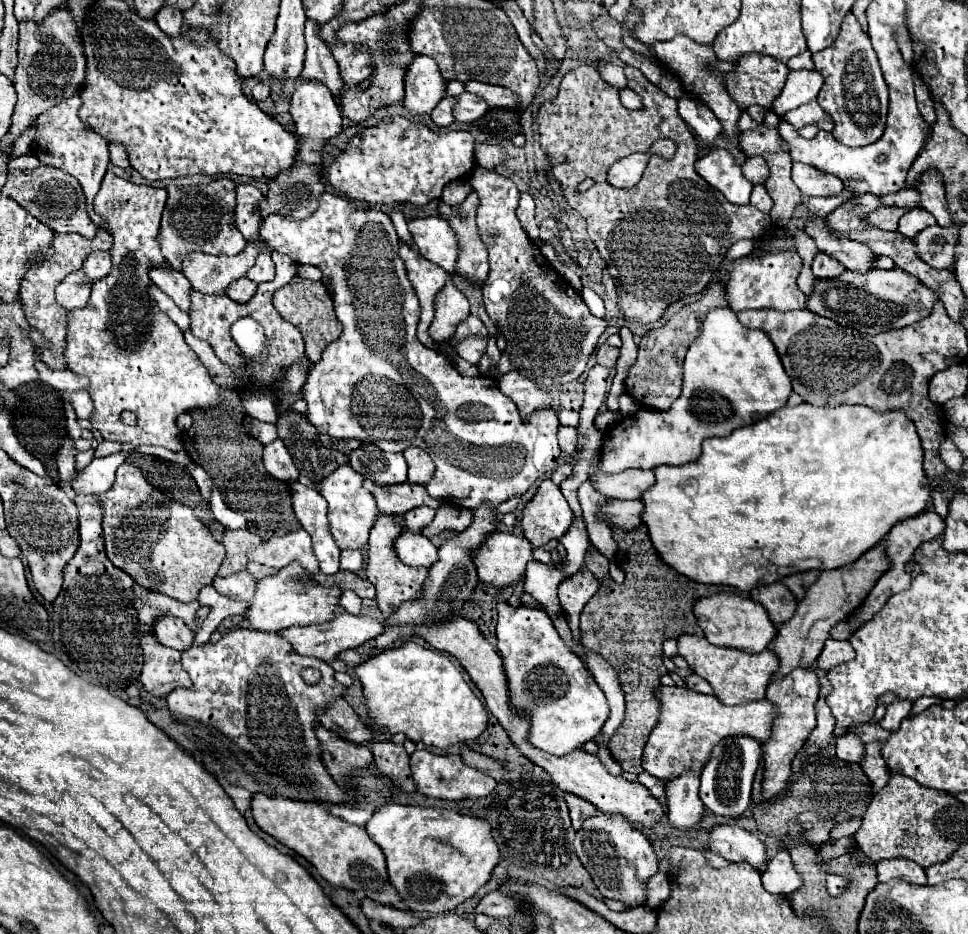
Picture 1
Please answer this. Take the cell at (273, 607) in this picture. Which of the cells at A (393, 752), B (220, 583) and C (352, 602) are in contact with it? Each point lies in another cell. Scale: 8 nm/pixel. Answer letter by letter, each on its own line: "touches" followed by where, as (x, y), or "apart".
A: apart
B: touches (254, 591)
C: touches (339, 601)

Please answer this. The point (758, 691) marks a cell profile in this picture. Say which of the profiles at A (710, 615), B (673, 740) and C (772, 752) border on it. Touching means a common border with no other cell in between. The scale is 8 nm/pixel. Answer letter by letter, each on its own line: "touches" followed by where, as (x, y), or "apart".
A: touches (732, 647)
B: touches (736, 703)
C: touches (766, 688)

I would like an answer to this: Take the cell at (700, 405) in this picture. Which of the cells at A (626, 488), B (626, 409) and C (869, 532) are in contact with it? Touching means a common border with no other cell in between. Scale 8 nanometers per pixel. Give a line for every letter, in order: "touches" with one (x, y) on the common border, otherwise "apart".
A: touches (619, 471)
B: touches (631, 415)
C: touches (718, 437)

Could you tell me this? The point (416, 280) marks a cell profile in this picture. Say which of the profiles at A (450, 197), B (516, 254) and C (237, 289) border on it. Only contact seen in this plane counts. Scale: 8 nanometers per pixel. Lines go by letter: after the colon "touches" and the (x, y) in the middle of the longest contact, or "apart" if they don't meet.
A: apart
B: apart
C: apart

